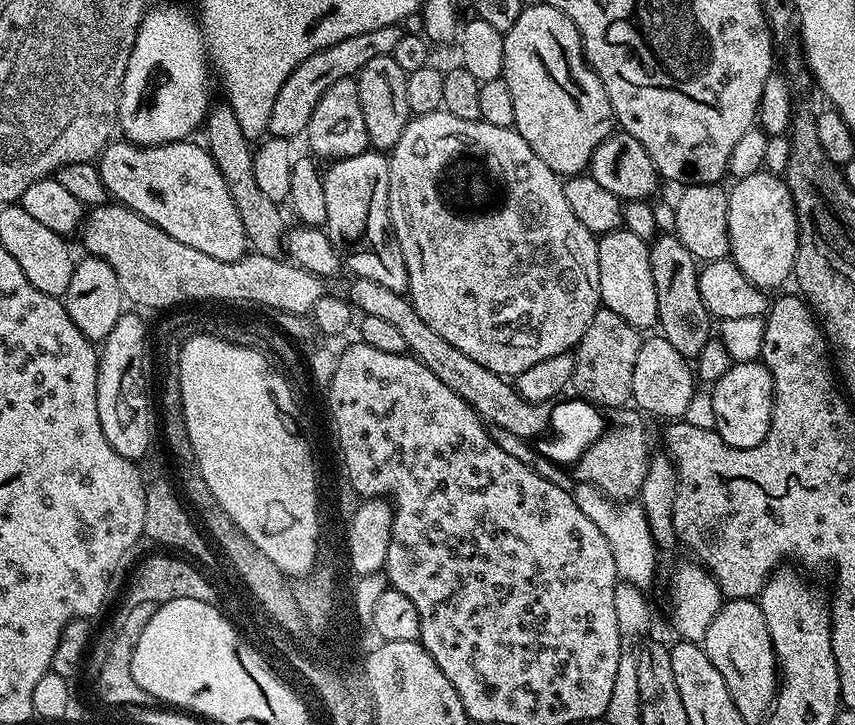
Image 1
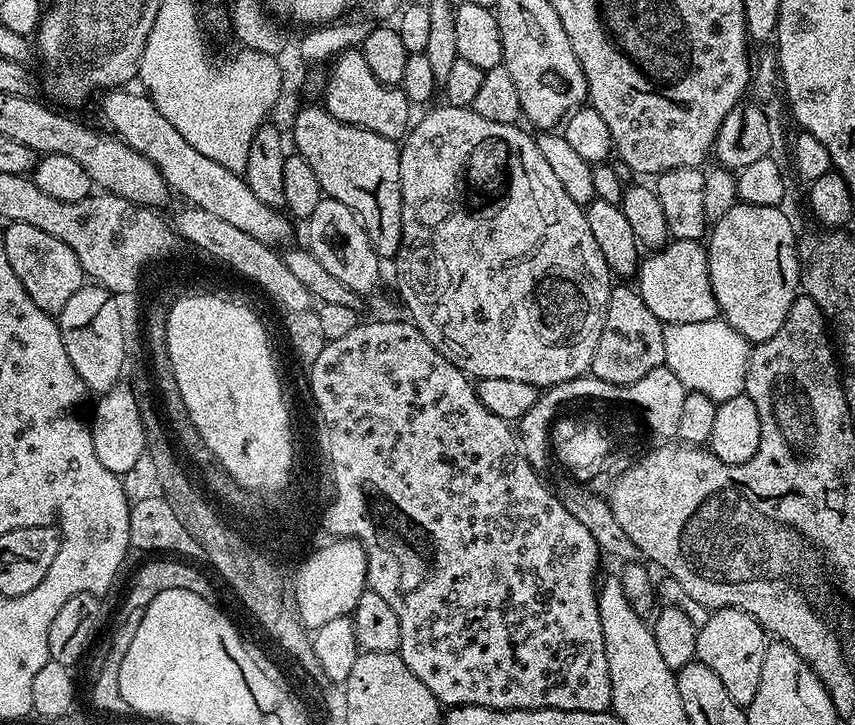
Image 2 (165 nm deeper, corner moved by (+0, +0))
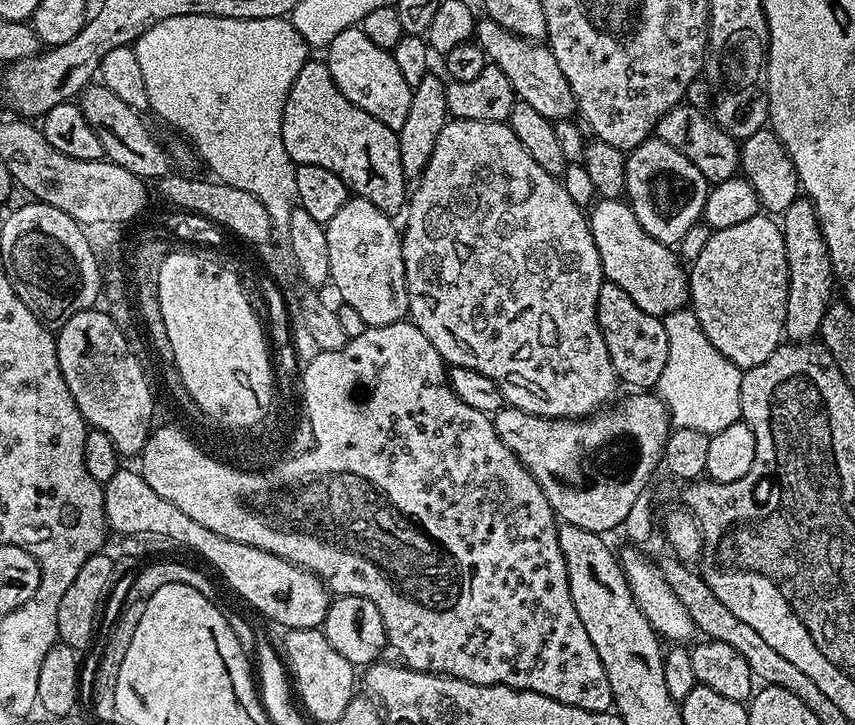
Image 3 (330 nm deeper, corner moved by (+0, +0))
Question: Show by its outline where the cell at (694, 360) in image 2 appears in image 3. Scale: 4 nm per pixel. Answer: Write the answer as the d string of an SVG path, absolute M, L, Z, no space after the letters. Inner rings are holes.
M691 307L679 308L669 316L663 317L666 326L666 370L658 385L658 395L668 407L671 423L678 428L702 430L706 433L726 430L741 419L740 415L740 377L741 369L730 362L706 338L698 318Z

